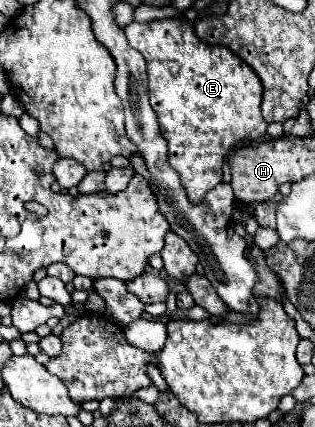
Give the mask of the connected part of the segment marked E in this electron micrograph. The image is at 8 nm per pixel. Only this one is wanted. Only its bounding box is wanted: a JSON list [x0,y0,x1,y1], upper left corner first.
[127,19,267,205]

